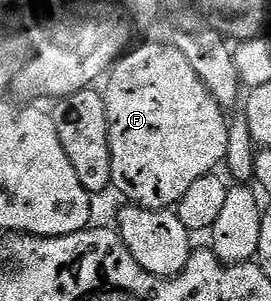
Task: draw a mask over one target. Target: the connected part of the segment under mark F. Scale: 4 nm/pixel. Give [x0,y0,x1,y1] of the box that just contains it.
[103,42,229,210]

